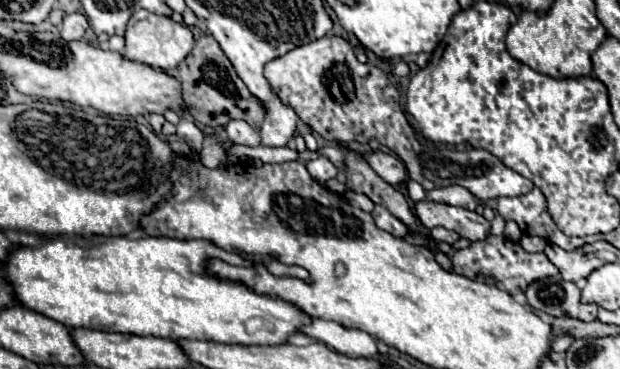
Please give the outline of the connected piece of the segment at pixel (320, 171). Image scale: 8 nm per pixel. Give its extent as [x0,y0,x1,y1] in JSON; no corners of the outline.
[304,156,338,184]

